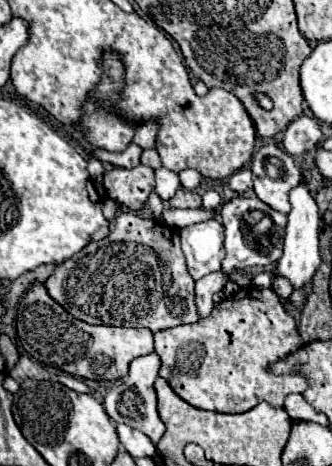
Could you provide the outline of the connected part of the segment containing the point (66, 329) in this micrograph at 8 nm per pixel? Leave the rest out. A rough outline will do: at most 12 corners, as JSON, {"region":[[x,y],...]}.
{"region":[[42,282],[16,314],[34,360],[90,380],[124,378],[154,350],[148,328],[70,318]]}

